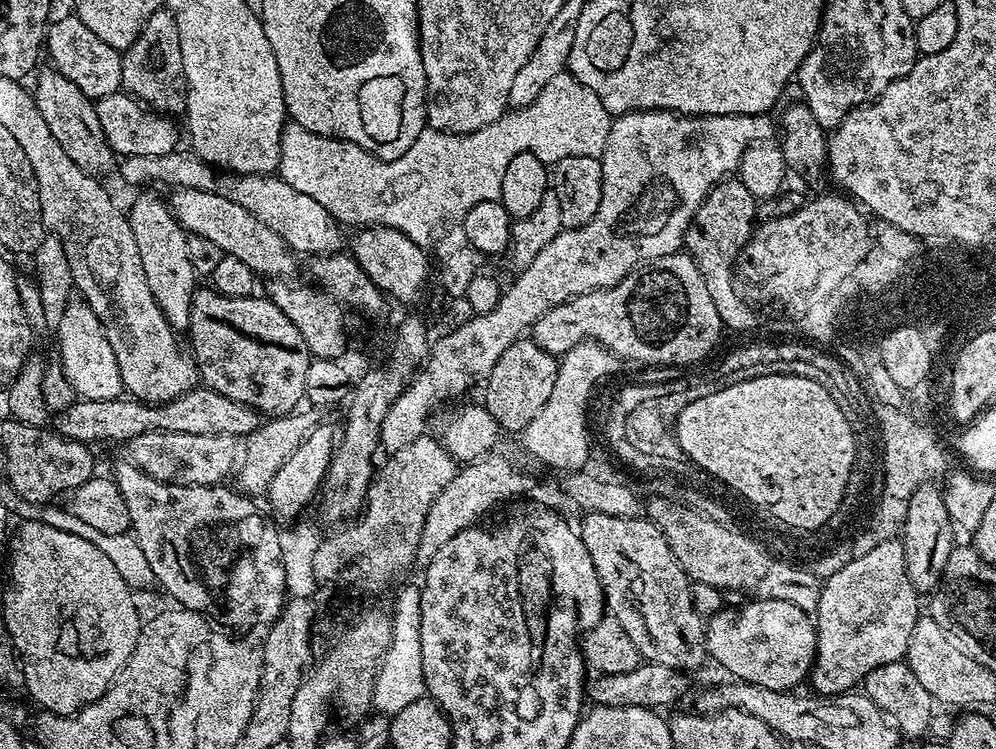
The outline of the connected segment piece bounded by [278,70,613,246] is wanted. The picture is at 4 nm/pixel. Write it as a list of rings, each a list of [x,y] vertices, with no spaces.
[[[560,72],[550,82],[542,94],[525,108],[505,111],[490,126],[482,126],[477,132],[438,132],[425,127],[418,134],[414,146],[393,160],[380,160],[372,152],[367,152],[349,140],[336,140],[333,136],[319,136],[306,130],[301,124],[288,122],[280,139],[280,166],[278,176],[299,193],[314,198],[324,206],[330,215],[345,225],[379,226],[397,228],[414,243],[429,246],[436,240],[436,235],[444,228],[447,220],[463,221],[465,214],[478,202],[499,200],[502,194],[502,178],[510,158],[523,152],[534,154],[543,164],[554,166],[567,156],[601,157],[606,150],[606,138],[610,134],[613,117],[602,106],[598,94],[582,82],[572,77],[571,72]]]

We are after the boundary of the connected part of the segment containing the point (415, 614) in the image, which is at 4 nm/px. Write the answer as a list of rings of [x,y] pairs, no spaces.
[[[406,588],[396,600],[393,613],[393,638],[387,654],[381,664],[373,691],[373,707],[386,713],[395,715],[398,710],[410,706],[414,701],[421,700],[427,693],[425,675],[422,674],[421,656],[421,608],[419,589]]]

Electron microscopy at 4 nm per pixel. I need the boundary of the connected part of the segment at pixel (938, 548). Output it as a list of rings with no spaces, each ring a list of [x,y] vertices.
[[[931,482],[922,483],[910,498],[909,510],[906,512],[902,529],[906,574],[917,593],[931,593],[940,583],[942,574],[946,570],[946,558],[950,558],[954,547],[952,531],[954,525],[950,514],[947,513],[943,491]]]

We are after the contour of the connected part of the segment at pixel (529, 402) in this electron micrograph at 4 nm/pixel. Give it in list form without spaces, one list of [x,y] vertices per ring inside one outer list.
[[[531,338],[515,340],[506,346],[506,350],[502,350],[502,358],[498,358],[494,370],[488,375],[488,389],[484,392],[482,404],[505,433],[520,434],[546,405],[555,386],[557,365],[557,357],[542,350],[542,346],[538,346]]]

